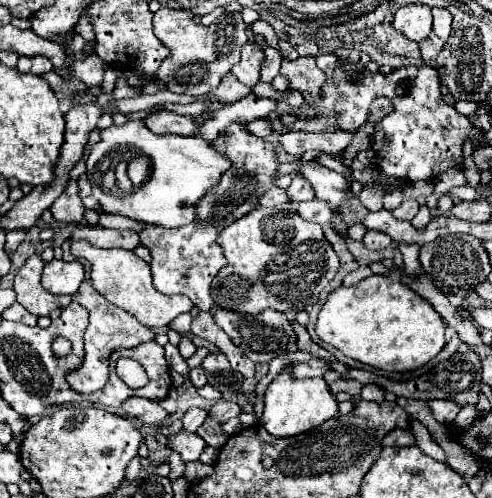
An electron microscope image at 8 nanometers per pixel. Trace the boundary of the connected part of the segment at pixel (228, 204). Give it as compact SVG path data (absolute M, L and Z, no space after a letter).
M230 123L216 141L212 141L214 149L220 149L230 161L232 167L220 181L216 189L208 189L204 201L196 205L196 217L192 223L180 229L164 229L160 225L144 225L138 233L140 243L150 249L152 255L152 279L160 293L164 295L186 295L200 311L210 311L214 301L210 297L210 283L216 277L218 269L226 265L222 249L218 245L218 235L232 221L260 207L260 197L276 183L278 159L276 147L262 137L256 137L246 129L244 123Z

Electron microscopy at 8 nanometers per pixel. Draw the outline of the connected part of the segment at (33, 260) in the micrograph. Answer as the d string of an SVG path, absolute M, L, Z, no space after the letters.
M32 255L16 273L14 277L14 291L16 291L16 301L26 307L34 315L50 315L52 309L62 309L70 305L68 295L56 297L54 293L48 293L40 285L40 275L42 275L44 261L40 255Z

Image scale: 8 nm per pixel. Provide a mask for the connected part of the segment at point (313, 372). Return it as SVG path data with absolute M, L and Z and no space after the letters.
M310 359L306 363L294 363L294 377L322 377L330 371L330 365L322 359Z

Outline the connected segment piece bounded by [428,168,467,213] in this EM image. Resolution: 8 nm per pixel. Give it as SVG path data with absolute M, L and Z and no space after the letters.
M451 168L443 173L441 173L435 183L435 191L428 197L428 207L432 213L437 211L438 199L452 190L454 187L466 185L467 180L465 178L464 172L457 168Z

